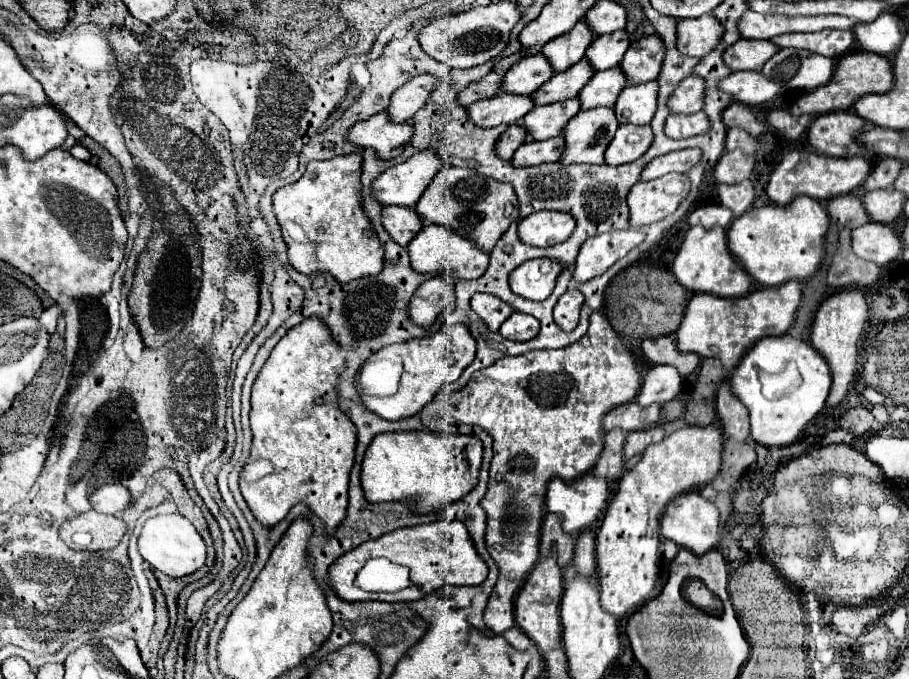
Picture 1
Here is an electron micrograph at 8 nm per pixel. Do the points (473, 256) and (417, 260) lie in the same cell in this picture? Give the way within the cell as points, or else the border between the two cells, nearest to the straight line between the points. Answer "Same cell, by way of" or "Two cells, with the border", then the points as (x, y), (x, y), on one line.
Same cell, by way of (445, 253)

